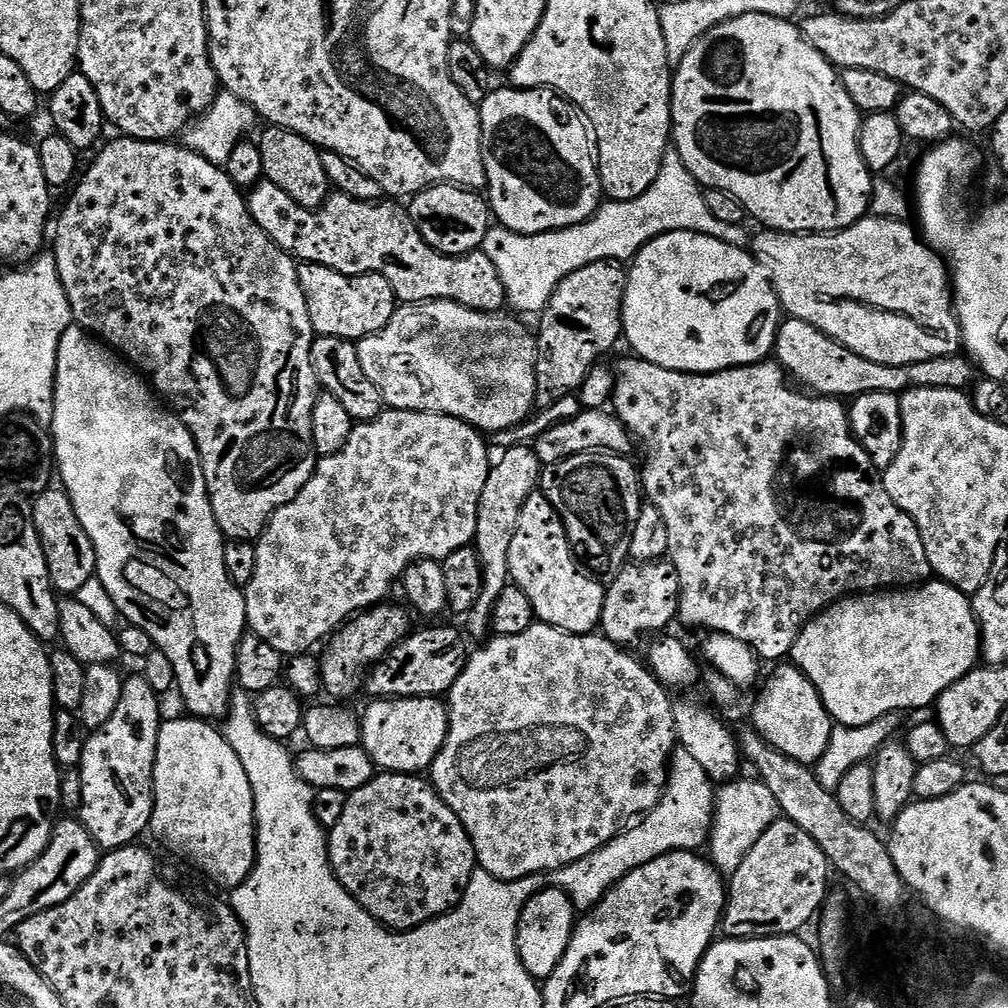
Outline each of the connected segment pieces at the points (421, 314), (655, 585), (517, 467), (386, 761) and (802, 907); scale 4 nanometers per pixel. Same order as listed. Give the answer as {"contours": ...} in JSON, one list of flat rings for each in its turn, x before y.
{"contours":[[[452,300,400,304,386,327,356,344,358,362,362,362,366,378,378,386,389,409,441,412,444,416,464,420,486,434,518,426,529,417,539,395,536,335,520,321,504,315,475,311]],[[667,559,653,560,651,564,632,562,611,577,607,585,599,631,610,642,632,646,628,644,638,643,643,636,663,633,663,628,677,619,679,611,680,579,672,563]],[[527,443,501,451,499,456,500,461,497,464,495,461,489,467,486,486,482,489,482,498,478,502,474,547,482,566,482,590,478,594,478,600,466,614,467,635,473,641,480,640,476,642,489,639,494,602,498,602,498,594,502,594,502,590,510,583,510,542,514,542,514,530,518,530,518,514,522,506,526,506,526,498,530,498,530,494,537,491,542,471,535,447]],[[434,696,406,698,405,700,377,700,362,712,361,738,363,751,368,753,373,765,384,772,420,774,431,769,436,756,448,737,448,706,443,699]],[[777,818,753,849,743,858,738,870,730,876,730,887,726,892,726,907,722,917,722,932,730,940,761,940,763,936,791,936,799,933,808,923,817,919,818,913,824,907,824,901,829,895,828,872,830,865,826,854,794,822]]]}

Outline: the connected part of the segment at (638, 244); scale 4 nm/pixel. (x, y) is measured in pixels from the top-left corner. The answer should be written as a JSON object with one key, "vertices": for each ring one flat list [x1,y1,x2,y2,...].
{"vertices":[[672,150,665,155,658,178,637,200,601,203,595,216,586,223,559,228,557,232,527,236,503,226,492,226,488,229,482,251,490,262,494,262,498,278,502,278,502,286,508,295,507,303,513,304,520,312,539,314,550,302,562,278,574,274,574,270,582,270,582,266,590,262,631,261,645,244,664,232,701,232,735,248,747,249,752,243,753,233,746,229,744,224,718,222,718,218,710,214,701,185,681,162,680,155]]}

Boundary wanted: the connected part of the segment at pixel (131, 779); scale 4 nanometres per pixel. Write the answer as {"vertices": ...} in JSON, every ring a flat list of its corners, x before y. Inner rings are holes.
{"vertices":[[136,674,136,676,128,676,122,686,122,698,118,698,118,710,114,710,114,715,110,717,110,722,106,722,106,726,95,729,88,736,86,746,82,750,82,762,80,763,79,772,81,774,82,782,82,798,84,802,78,813,78,819,81,824,86,826,86,830,94,838,94,842,100,845,101,849,111,850,114,848,127,848,135,845,136,840,143,832,149,831,152,823,152,775,154,774,154,766,156,765,156,751,158,750,158,734,160,733,160,726,162,723,162,715,160,716,160,704,162,704,161,697,157,696,156,692,150,687,150,682,146,682,143,674]]}

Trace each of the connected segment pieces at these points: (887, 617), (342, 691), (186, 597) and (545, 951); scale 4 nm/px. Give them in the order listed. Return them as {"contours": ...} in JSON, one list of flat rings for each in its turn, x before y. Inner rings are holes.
{"contours":[[[933,578,919,586,909,586,903,590,877,590,863,594,853,594,845,596,842,600,837,600,835,604,825,608,820,615,813,618,810,623,798,634,790,653,791,663,810,678,812,685,818,690,822,702,826,706,829,716,837,725,846,727,866,726,867,723,874,722,875,719,882,718,891,712,907,713,907,708,924,708,935,705,938,697,945,692,954,682,958,682,977,667,981,659,980,651,980,621,977,620,972,609,971,599,965,593,959,592,952,584,946,584,939,578]],[[381,602,347,621,332,633,330,639,323,645,324,653,319,653,320,683,323,691,329,692,329,697,352,696,365,687,369,672,380,660,391,652,394,645,399,644,409,635,407,607]],[[73,326,66,330,66,334,62,334,62,342,58,344,56,397,54,398,54,414,50,421,50,431,54,441,54,460,58,465,59,483,74,502,74,514,78,514,78,522,82,522,82,530,86,530,86,534,94,546,95,579,100,580,102,586,106,586,117,613,123,619,125,616,128,624,146,630,146,634,150,634,152,643,158,651,166,654,166,658,170,658,176,675,175,691,180,692,185,706,192,711,189,713,193,717,212,722,215,721,215,716,220,718,227,713,228,699,232,697,236,679,236,655,248,628,244,589,230,578,230,574,226,574,226,558,224,557,226,537,220,531,218,522,212,513,212,503,208,497,204,467,200,461,200,451,196,449,196,439,190,434,190,430,182,423,175,411,164,412,163,407,165,408,165,405,154,395,149,381,135,367,125,363,113,349,101,343,92,333,85,332,79,326]],[[548,886,545,889,545,892,544,889,535,892,530,902,526,902,516,927,520,961,538,982,547,980,550,973,556,969,572,940,572,929,578,923,578,912,572,909,572,900,568,897,571,895,563,888]]]}

